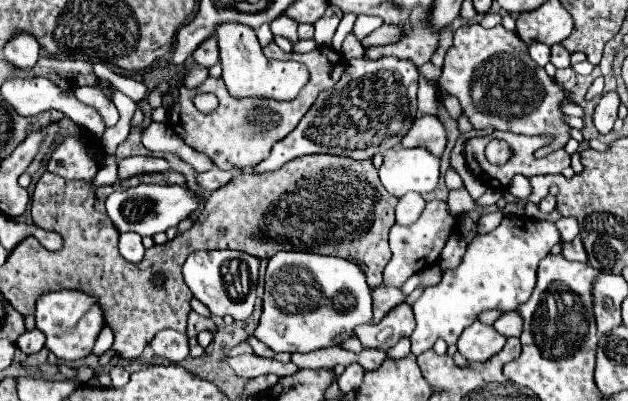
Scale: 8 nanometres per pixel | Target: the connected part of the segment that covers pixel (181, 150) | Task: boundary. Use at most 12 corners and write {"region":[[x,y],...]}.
{"region":[[152,122],[142,144],[152,152],[178,154],[194,170],[206,172],[212,160],[192,150],[168,124]]}

